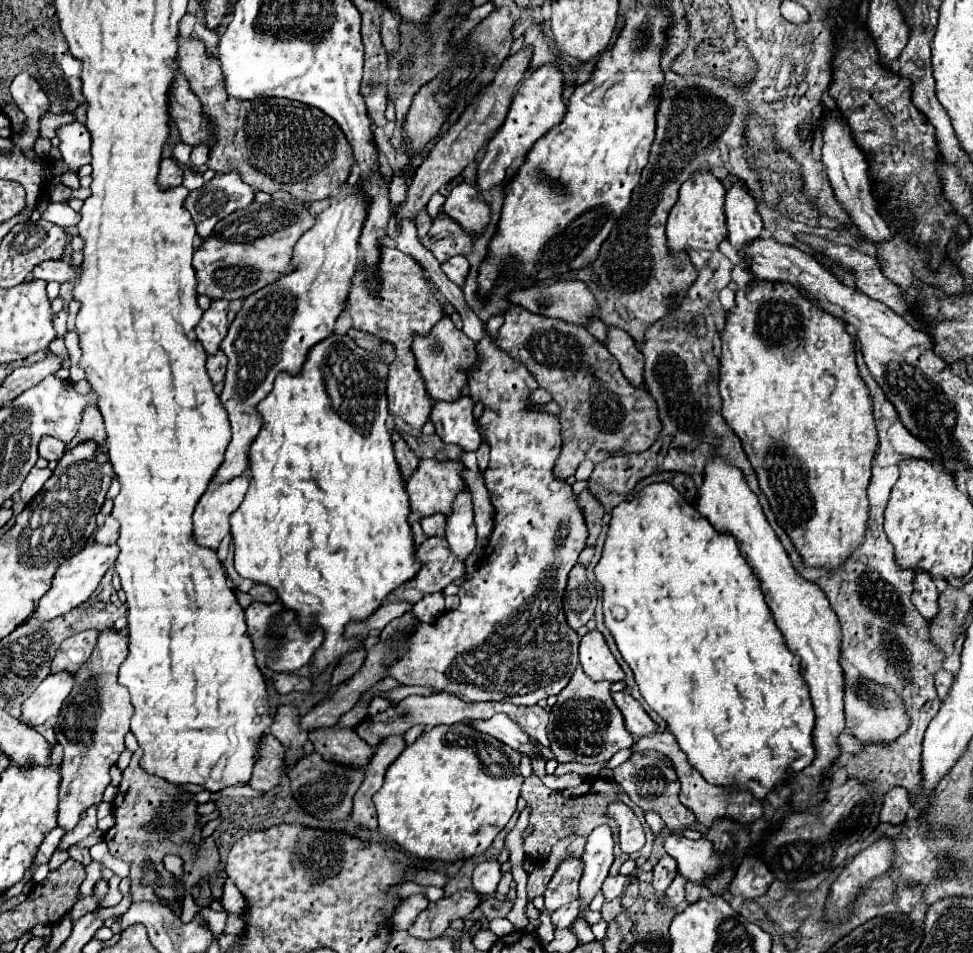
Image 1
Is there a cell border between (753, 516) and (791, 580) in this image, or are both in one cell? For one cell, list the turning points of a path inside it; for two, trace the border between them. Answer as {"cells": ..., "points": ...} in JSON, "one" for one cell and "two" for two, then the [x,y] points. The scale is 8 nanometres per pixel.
{"cells":"one","points":[[769,552]]}

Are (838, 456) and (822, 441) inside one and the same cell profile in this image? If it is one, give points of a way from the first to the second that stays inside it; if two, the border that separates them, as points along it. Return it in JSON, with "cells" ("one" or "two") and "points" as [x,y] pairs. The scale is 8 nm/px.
{"cells":"one","points":[[829,450]]}

